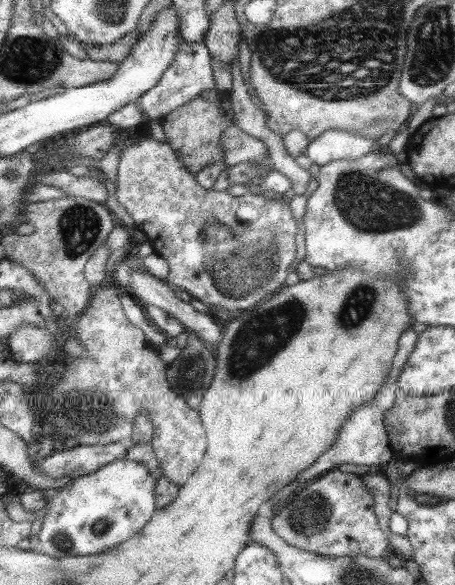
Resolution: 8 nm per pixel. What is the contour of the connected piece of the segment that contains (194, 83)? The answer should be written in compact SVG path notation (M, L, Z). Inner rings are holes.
M180 41L178 50L172 59L172 62L166 66L164 73L158 78L158 82L137 99L137 105L146 122L161 119L162 115L165 116L189 99L200 95L204 89L216 90L210 67L210 52L203 42L186 43Z

